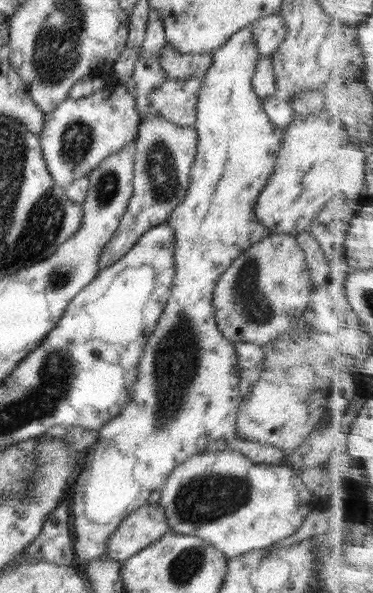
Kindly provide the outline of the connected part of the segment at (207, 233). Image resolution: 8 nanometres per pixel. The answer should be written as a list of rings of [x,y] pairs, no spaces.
[[[252,24],[239,29],[236,33],[233,33],[225,42],[221,45],[212,55],[212,65],[208,68],[205,78],[202,80],[201,88],[199,91],[198,103],[196,106],[196,125],[197,131],[197,154],[192,164],[189,178],[190,183],[186,197],[182,200],[182,203],[178,204],[178,207],[174,209],[171,215],[171,219],[168,221],[168,225],[172,227],[174,235],[176,237],[176,250],[174,250],[174,267],[175,278],[174,284],[172,284],[172,290],[168,302],[164,306],[162,315],[159,317],[155,330],[149,335],[146,342],[142,358],[138,363],[138,377],[133,385],[133,398],[123,407],[123,410],[114,416],[110,421],[107,421],[97,432],[98,439],[93,446],[90,446],[85,453],[85,459],[82,462],[81,467],[78,469],[79,473],[75,475],[69,487],[74,489],[74,495],[72,495],[72,521],[70,523],[72,531],[72,545],[76,555],[75,563],[78,567],[84,567],[90,560],[97,560],[105,557],[105,549],[110,534],[117,530],[118,524],[134,510],[137,510],[140,506],[145,506],[148,503],[148,498],[152,491],[160,491],[163,489],[163,485],[167,480],[167,477],[171,471],[178,464],[186,461],[189,457],[202,452],[222,451],[226,448],[232,448],[236,451],[242,452],[252,463],[257,464],[278,464],[282,459],[286,458],[286,453],[282,449],[278,449],[273,445],[267,443],[258,443],[242,439],[237,436],[235,419],[237,418],[237,409],[241,402],[241,393],[239,388],[239,371],[238,368],[238,356],[236,356],[234,344],[229,339],[226,339],[218,329],[213,306],[213,292],[216,287],[218,278],[226,271],[228,267],[242,254],[260,241],[260,239],[266,238],[270,233],[267,231],[264,225],[258,222],[258,218],[255,216],[255,205],[258,196],[264,186],[268,183],[270,176],[273,174],[278,150],[280,149],[284,130],[274,125],[269,117],[265,114],[263,108],[262,99],[256,95],[251,79],[256,69],[261,55],[258,53],[256,42],[252,35]]]

